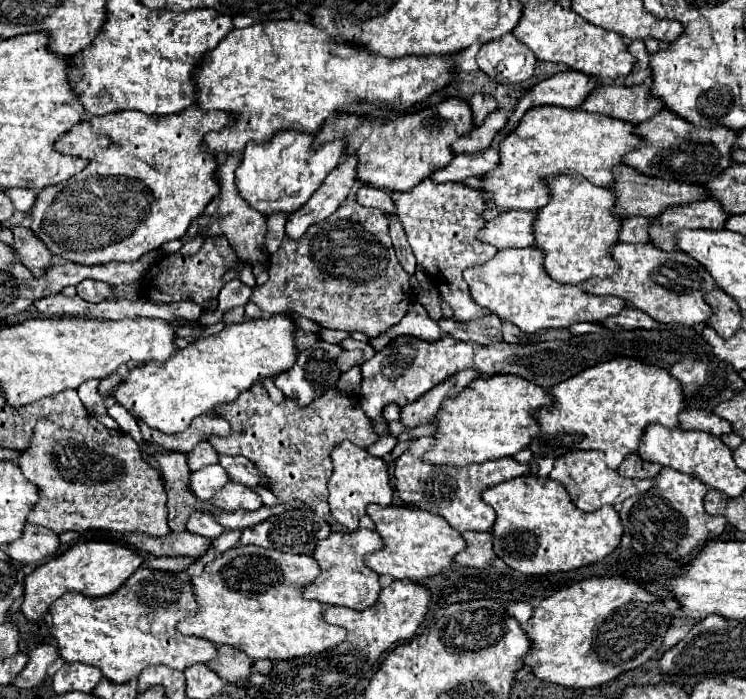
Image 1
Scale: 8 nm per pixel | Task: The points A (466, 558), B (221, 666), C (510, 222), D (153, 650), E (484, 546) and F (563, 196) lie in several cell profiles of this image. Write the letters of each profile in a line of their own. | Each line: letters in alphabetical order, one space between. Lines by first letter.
A E
B
C
D
F

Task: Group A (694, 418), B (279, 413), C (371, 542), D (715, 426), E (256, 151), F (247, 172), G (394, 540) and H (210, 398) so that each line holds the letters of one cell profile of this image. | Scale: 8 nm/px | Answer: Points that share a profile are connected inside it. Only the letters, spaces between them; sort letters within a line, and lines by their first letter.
A D
B
C
E F
G
H

